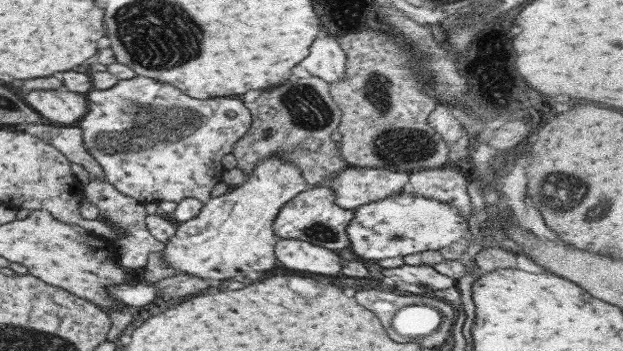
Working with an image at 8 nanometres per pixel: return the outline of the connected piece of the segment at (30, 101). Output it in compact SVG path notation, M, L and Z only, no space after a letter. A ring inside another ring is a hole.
M31 91L25 95L25 103L45 120L66 126L88 111L85 94L69 91Z

